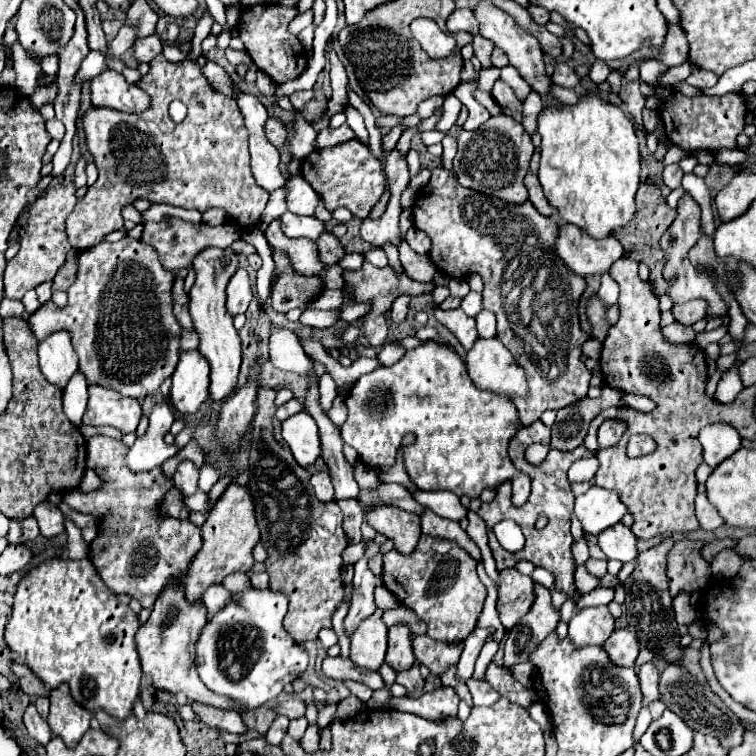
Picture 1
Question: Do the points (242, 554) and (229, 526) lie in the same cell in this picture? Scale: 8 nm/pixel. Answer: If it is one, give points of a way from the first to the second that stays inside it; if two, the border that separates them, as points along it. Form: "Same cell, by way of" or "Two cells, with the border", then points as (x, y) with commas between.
Same cell, by way of (232, 542)

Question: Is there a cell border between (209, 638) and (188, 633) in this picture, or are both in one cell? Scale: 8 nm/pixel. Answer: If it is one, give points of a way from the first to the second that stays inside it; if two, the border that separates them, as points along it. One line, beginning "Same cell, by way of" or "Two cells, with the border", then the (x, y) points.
Two cells, with the border (207, 619), (206, 624), (200, 630), (198, 641), (195, 645), (195, 663), (200, 680), (212, 692), (230, 697), (237, 703), (246, 705), (247, 709)

